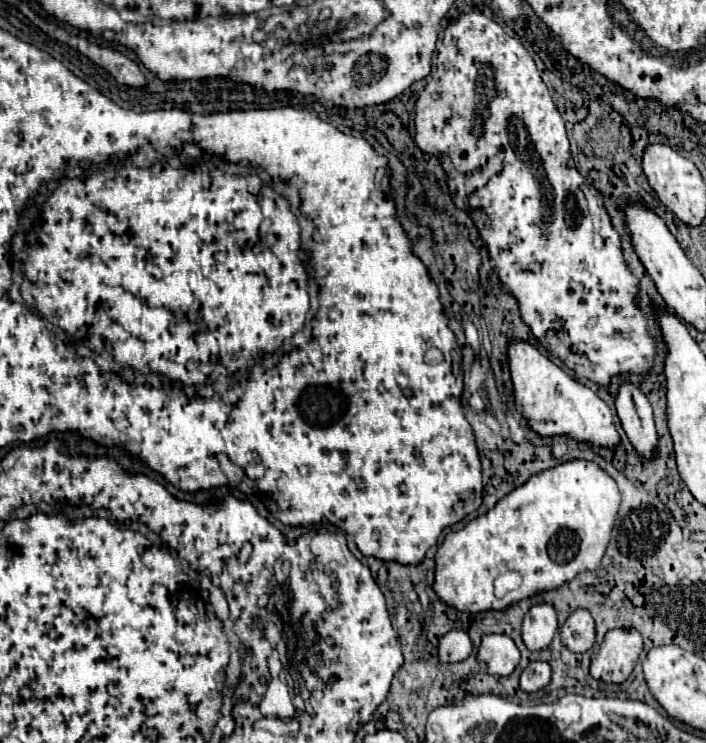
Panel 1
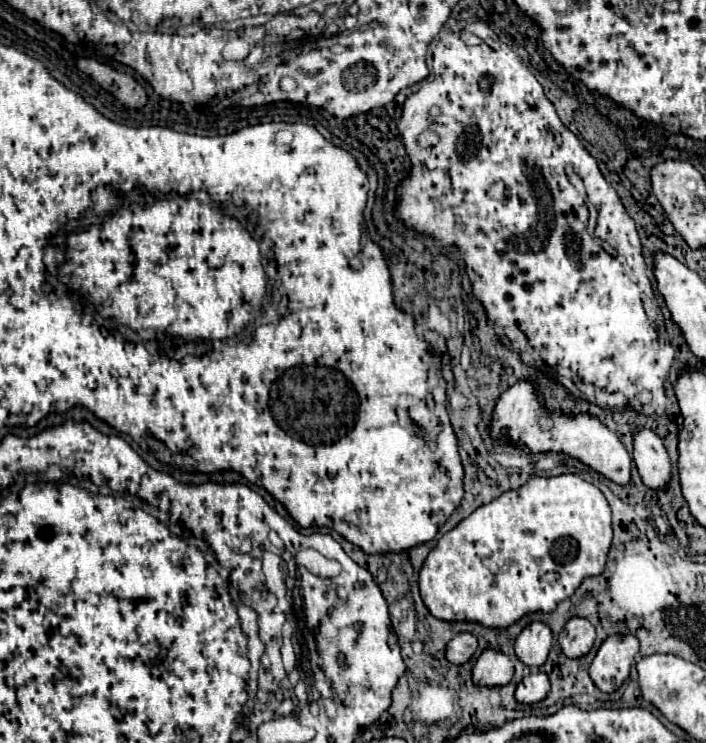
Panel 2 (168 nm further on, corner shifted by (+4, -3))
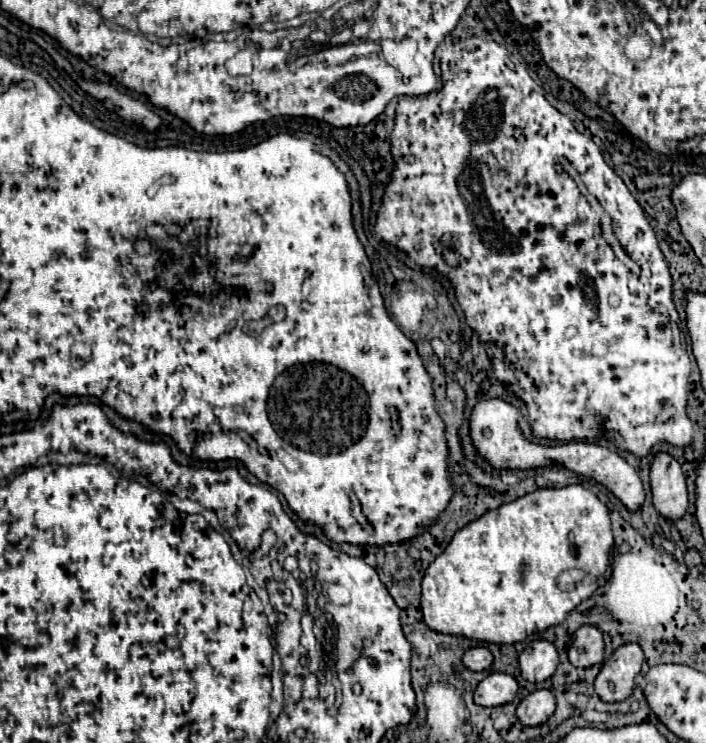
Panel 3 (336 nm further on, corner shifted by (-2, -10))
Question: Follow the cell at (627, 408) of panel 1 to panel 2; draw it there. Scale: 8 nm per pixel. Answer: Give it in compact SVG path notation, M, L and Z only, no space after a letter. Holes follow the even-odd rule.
M649 429L633 433L633 461L643 483L651 489L663 489L671 477L671 465L661 439Z

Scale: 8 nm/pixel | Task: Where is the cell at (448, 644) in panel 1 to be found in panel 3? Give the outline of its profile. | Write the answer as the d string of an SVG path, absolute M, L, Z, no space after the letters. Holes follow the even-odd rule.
M477 646L477 648L471 648L471 650L465 652L463 664L465 664L469 670L487 670L487 668L491 668L491 664L493 664L493 654L491 654L487 648Z

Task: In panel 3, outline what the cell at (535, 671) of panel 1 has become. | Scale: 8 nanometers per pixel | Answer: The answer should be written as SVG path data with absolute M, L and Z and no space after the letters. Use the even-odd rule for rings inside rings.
M535 690L517 706L517 718L523 726L541 726L555 712L555 696L549 690Z

